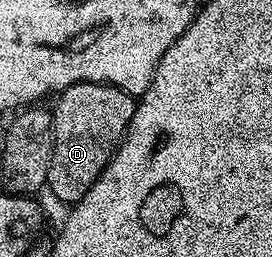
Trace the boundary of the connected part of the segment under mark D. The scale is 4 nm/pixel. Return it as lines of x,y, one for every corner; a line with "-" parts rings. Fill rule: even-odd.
78,82
58,95
51,116
51,167
46,189
59,202
74,204
93,188
127,134
136,99
104,82

